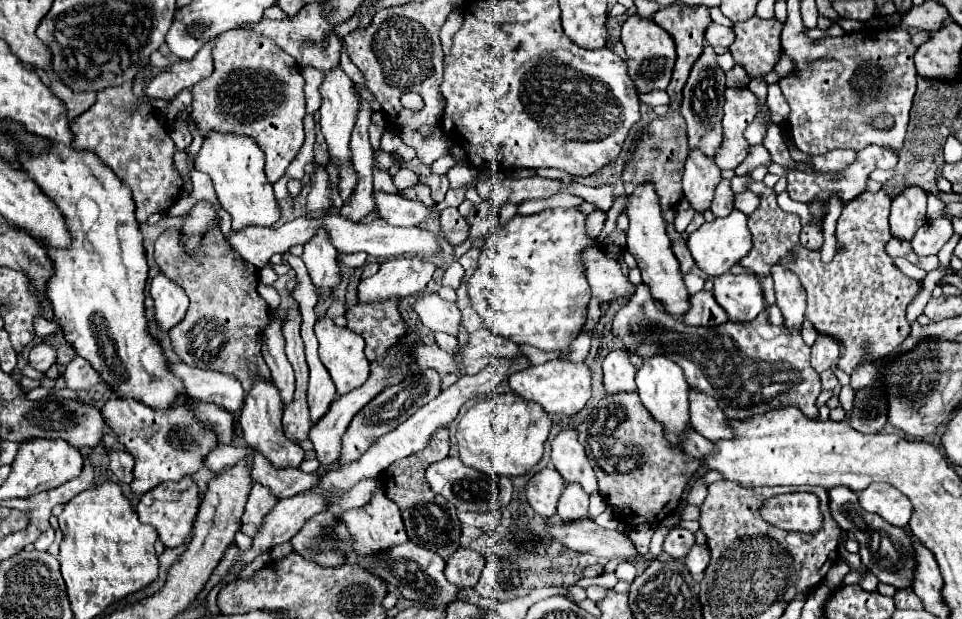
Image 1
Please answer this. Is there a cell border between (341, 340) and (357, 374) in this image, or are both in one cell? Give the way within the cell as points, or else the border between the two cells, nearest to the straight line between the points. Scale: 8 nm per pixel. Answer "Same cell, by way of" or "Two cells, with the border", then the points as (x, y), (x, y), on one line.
Same cell, by way of (350, 362)

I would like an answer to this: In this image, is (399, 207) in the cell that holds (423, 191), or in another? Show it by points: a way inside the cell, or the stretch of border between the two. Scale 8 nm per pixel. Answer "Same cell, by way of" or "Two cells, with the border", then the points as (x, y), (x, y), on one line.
Two cells, with the border (399, 193), (404, 198), (409, 198), (410, 200), (421, 202), (422, 204), (424, 204), (424, 206), (431, 208)

